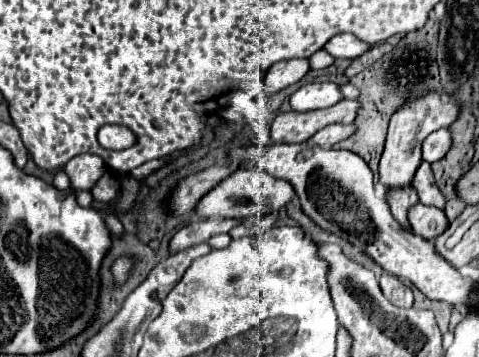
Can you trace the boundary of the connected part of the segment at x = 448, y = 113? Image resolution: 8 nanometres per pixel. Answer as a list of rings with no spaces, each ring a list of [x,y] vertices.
[[[429,93],[425,97],[419,97],[417,101],[405,101],[405,105],[401,105],[401,109],[397,109],[397,113],[391,117],[391,123],[389,123],[387,143],[385,143],[381,163],[379,163],[381,185],[383,187],[409,185],[413,179],[413,173],[421,165],[421,143],[423,143],[423,139],[441,127],[453,125],[453,121],[457,121],[457,113],[461,113],[460,108],[460,101],[443,103],[437,93]]]

